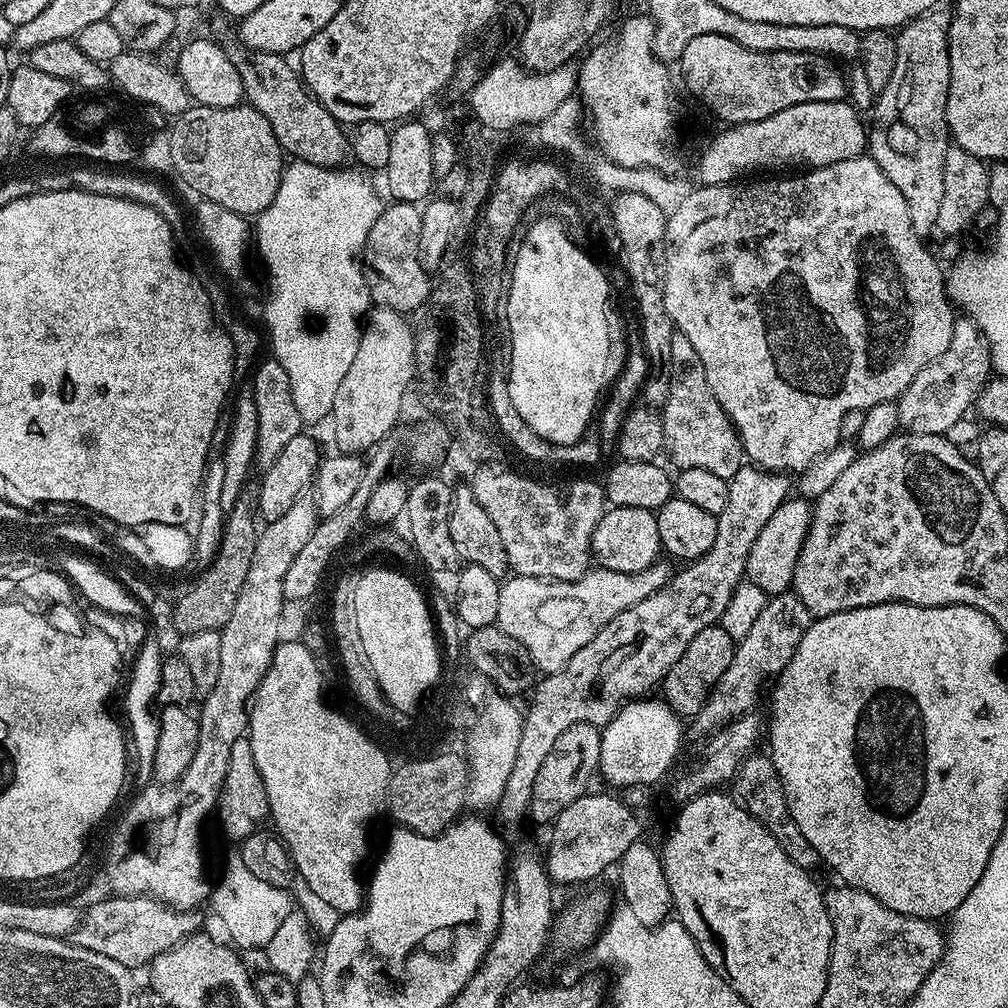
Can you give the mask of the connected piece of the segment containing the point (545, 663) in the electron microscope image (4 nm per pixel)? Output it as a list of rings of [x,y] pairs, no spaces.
[[[664,562],[652,564],[632,576],[599,566],[577,580],[539,580],[512,574],[500,585],[495,625],[522,645],[541,673],[557,672],[606,622],[618,618],[622,610],[630,610],[642,598],[650,598],[669,578],[670,571]]]

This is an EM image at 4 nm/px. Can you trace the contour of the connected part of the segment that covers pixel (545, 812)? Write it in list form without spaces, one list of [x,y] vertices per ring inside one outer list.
[[[575,724],[560,735],[550,746],[546,754],[546,762],[542,762],[542,770],[538,770],[538,778],[534,778],[534,794],[532,795],[531,819],[536,819],[544,826],[551,825],[570,802],[582,798],[590,788],[588,779],[597,771],[600,763],[601,729],[594,724]]]

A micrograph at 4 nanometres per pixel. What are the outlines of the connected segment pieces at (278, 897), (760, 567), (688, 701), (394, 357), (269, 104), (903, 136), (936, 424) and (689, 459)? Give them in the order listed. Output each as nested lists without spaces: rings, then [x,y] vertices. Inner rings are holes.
[[[232,848],[226,856],[226,864],[220,880],[210,894],[210,905],[225,930],[230,934],[231,943],[240,950],[244,948],[263,949],[272,939],[284,919],[294,911],[291,891],[266,884],[259,880],[242,861],[238,848]]]
[[[789,498],[782,502],[782,506],[778,506],[778,510],[774,510],[774,514],[770,514],[770,522],[766,522],[766,526],[762,526],[758,533],[758,538],[754,538],[754,546],[750,546],[750,556],[746,558],[744,575],[769,598],[791,589],[794,566],[798,564],[798,554],[802,550],[802,542],[811,521],[812,509],[809,501]]]
[[[719,623],[712,624],[702,634],[694,634],[694,642],[686,646],[686,654],[670,666],[670,670],[665,674],[662,681],[662,699],[665,704],[672,707],[673,712],[681,718],[691,718],[702,710],[702,706],[708,701],[708,695],[712,693],[712,688],[722,678],[726,666],[730,666],[730,658],[734,658],[737,641],[726,634],[726,630],[721,628]]]
[[[373,307],[362,324],[358,354],[354,354],[354,363],[350,365],[346,378],[342,378],[338,390],[334,393],[334,406],[330,415],[330,423],[336,431],[336,444],[341,453],[364,454],[379,445],[379,436],[390,430],[397,421],[401,403],[409,395],[408,383],[411,385],[415,377],[415,350],[418,343],[411,323],[407,324],[405,317],[399,312]]]
[[[229,47],[227,53],[230,62],[234,62],[234,70],[238,70],[238,78],[242,78],[244,100],[251,107],[258,109],[266,118],[266,122],[270,122],[270,130],[274,130],[274,138],[278,138],[285,153],[289,157],[305,160],[323,168],[339,169],[344,166],[340,164],[346,163],[352,156],[349,133],[308,91],[297,69],[293,65],[291,68],[281,53],[235,47]]]
[[[937,6],[926,10],[921,16],[915,16],[909,24],[905,24],[903,28],[895,33],[896,37],[896,57],[894,58],[894,74],[890,74],[890,82],[886,82],[886,86],[875,97],[875,103],[870,109],[872,116],[872,124],[867,129],[868,143],[867,151],[872,159],[878,162],[878,166],[886,174],[886,178],[890,178],[890,182],[894,182],[894,186],[898,186],[898,190],[902,190],[902,198],[906,200],[908,207],[908,215],[913,221],[928,220],[935,222],[938,218],[938,210],[942,206],[942,190],[944,189],[944,159],[946,158],[946,150],[950,146],[950,133],[948,130],[948,119],[946,118],[946,102],[950,94],[950,54],[948,53],[948,27],[952,21],[952,12],[944,9],[943,6]]]
[[[967,318],[953,319],[952,337],[950,338],[950,346],[946,346],[946,352],[934,362],[922,366],[922,370],[918,370],[918,374],[914,374],[910,386],[906,386],[906,390],[901,394],[900,399],[895,401],[899,427],[904,432],[913,432],[914,434],[930,434],[931,436],[944,436],[948,434],[948,431],[967,412],[970,412],[977,394],[984,389],[989,379],[990,357],[983,332],[977,328],[973,320]]]
[[[679,334],[673,335],[670,342],[670,398],[662,409],[662,415],[664,452],[676,463],[677,469],[710,470],[718,474],[718,478],[729,481],[740,468],[745,467],[744,447],[731,418],[724,413],[722,406],[718,406],[710,382],[706,382],[702,358],[698,358],[694,346],[690,346],[690,338]]]

